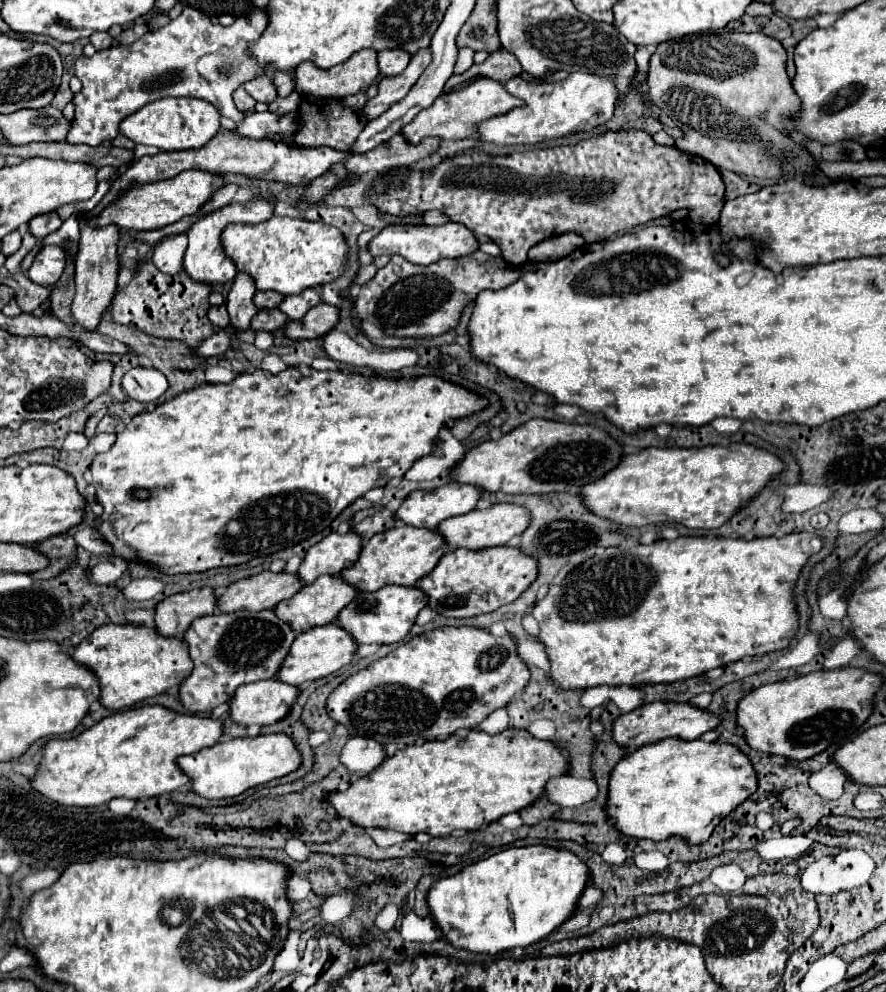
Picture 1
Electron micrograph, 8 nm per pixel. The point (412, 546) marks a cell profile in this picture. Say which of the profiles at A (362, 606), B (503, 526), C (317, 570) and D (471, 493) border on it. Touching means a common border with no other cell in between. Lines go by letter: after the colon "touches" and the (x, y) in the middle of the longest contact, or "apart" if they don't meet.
A: touches (389, 584)
B: touches (443, 537)
C: touches (356, 561)
D: touches (417, 526)

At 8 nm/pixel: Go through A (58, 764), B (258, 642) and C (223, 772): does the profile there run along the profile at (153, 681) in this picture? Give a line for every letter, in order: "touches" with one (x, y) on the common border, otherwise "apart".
A: touches (129, 707)
B: touches (190, 658)
C: apart

